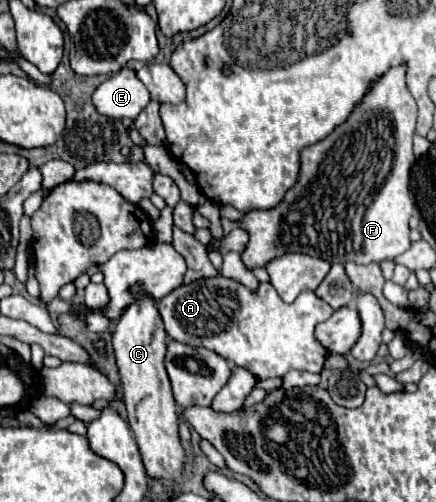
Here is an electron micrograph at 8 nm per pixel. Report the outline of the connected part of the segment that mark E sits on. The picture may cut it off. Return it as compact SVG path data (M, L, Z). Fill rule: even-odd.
M122 68L118 74L104 80L94 92L94 106L108 118L134 120L150 102L148 88L138 80L136 72Z

